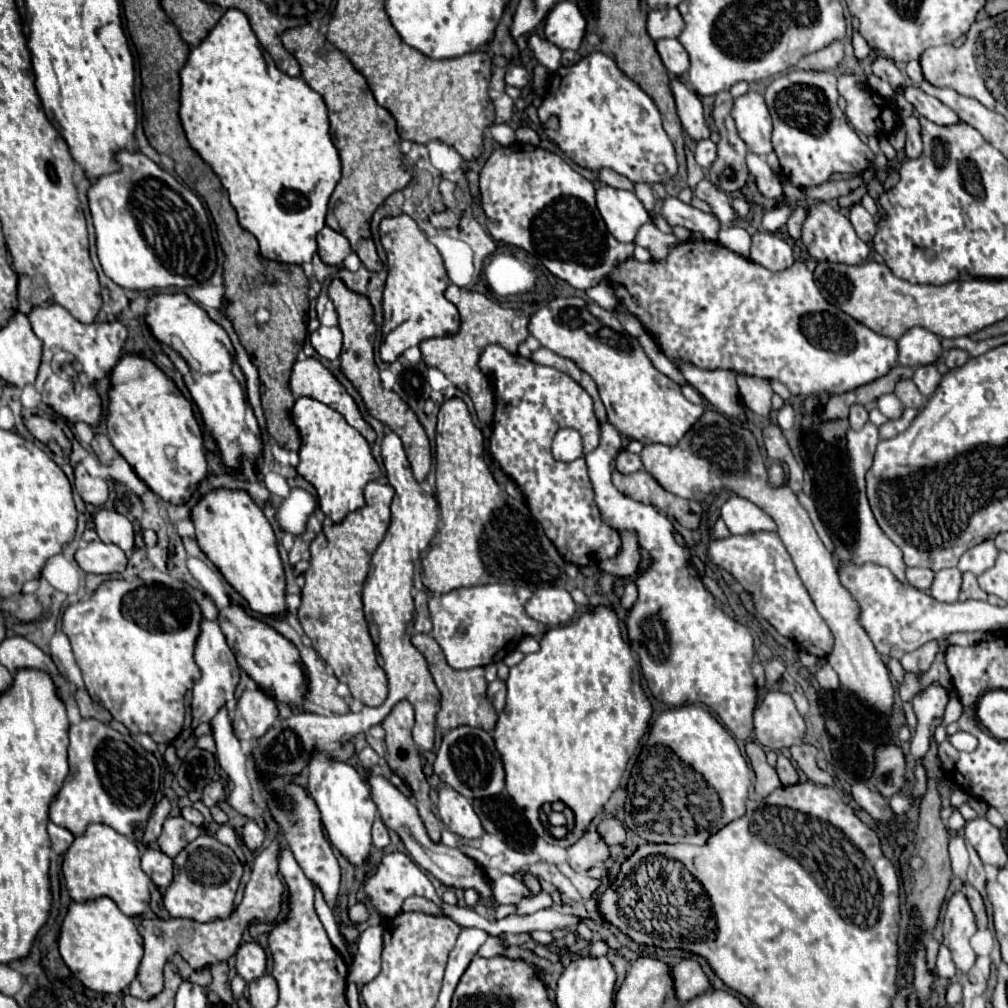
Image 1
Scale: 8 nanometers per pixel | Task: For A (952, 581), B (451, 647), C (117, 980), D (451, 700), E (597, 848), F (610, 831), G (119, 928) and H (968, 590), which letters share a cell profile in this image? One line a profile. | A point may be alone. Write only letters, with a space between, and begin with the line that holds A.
A
B
C G
D
E
F
H

